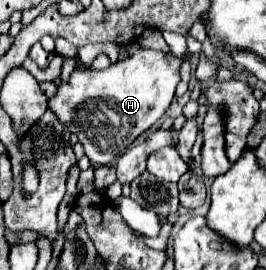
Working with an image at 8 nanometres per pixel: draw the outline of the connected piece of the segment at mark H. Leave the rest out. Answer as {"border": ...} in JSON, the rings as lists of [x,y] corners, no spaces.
{"border":[[[133,45],[127,47],[127,53],[129,57],[113,63],[109,69],[73,71],[71,81],[61,83],[57,95],[49,99],[49,109],[53,109],[65,125],[71,125],[71,133],[79,137],[85,147],[85,155],[95,167],[115,163],[123,153],[123,147],[131,145],[165,115],[181,81],[179,69],[183,61],[191,59],[189,51],[183,57],[175,57],[171,51],[135,49]]]}

